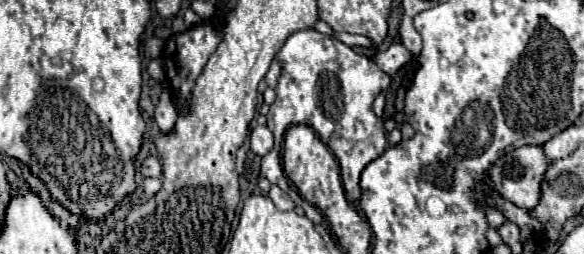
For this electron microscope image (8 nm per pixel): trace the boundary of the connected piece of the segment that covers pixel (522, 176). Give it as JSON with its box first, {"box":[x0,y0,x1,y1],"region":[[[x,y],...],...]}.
{"box":[489,145,549,211],"region":[[[537,145],[535,147],[519,147],[519,149],[513,149],[511,153],[503,155],[489,169],[489,179],[501,197],[505,197],[507,201],[511,201],[517,207],[531,211],[537,207],[537,203],[541,199],[541,183],[543,183],[547,167],[549,167],[549,163],[547,163],[547,157],[541,147],[537,147]]]}

